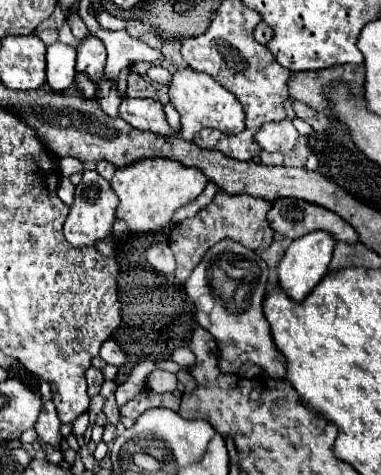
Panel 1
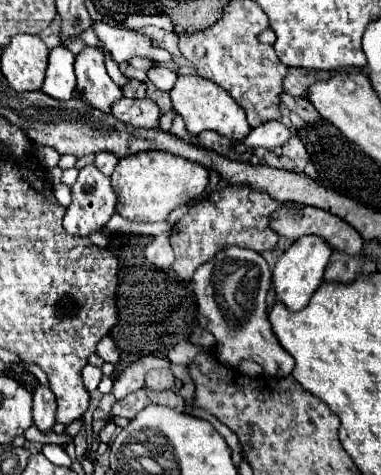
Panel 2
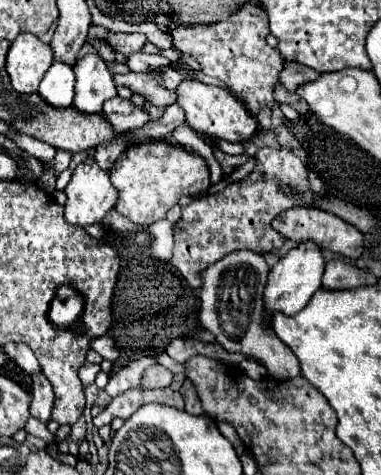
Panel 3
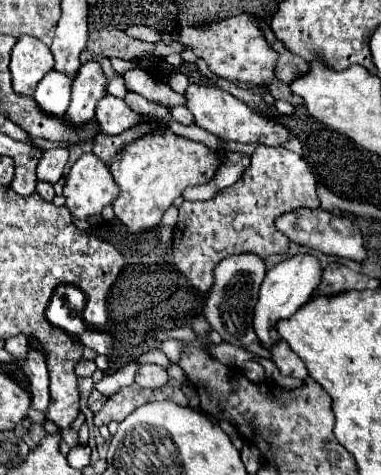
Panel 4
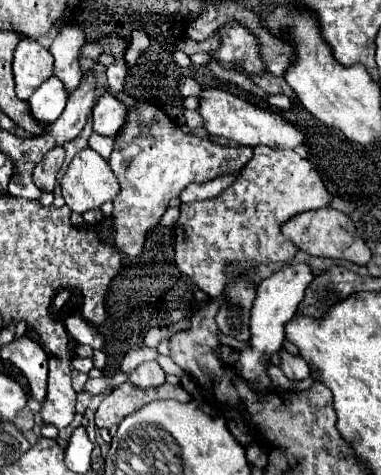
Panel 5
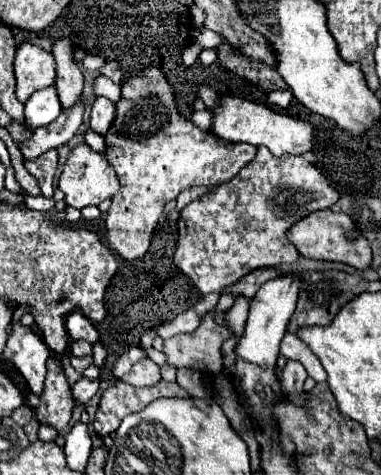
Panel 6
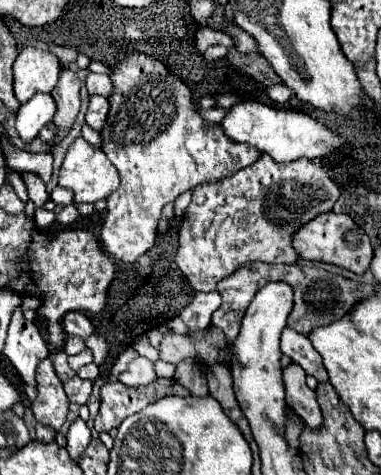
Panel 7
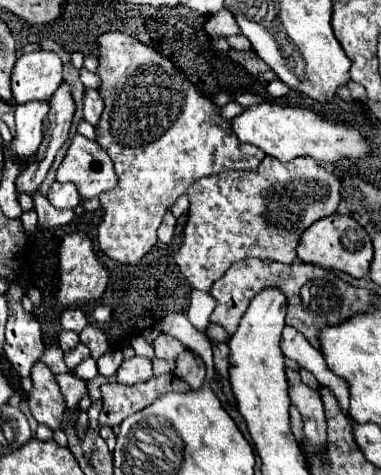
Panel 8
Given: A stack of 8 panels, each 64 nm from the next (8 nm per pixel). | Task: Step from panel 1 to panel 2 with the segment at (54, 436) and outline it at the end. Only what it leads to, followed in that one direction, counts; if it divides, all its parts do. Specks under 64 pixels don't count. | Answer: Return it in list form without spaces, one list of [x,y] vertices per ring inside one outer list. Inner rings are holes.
[[[38,386],[34,392],[34,426],[40,432],[52,432],[56,424],[56,400],[48,386]]]

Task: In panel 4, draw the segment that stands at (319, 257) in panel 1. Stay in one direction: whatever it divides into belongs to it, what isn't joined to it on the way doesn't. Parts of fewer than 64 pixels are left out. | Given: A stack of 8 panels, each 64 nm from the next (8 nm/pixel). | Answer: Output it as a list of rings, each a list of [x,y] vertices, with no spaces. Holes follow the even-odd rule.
[[[294,254],[286,260],[282,260],[280,264],[272,266],[266,272],[266,278],[260,286],[258,304],[254,310],[254,330],[260,338],[260,342],[270,344],[270,342],[280,340],[280,336],[276,332],[276,322],[282,318],[294,316],[296,310],[302,308],[312,298],[320,280],[322,280],[322,266],[320,266],[320,260],[312,254]]]

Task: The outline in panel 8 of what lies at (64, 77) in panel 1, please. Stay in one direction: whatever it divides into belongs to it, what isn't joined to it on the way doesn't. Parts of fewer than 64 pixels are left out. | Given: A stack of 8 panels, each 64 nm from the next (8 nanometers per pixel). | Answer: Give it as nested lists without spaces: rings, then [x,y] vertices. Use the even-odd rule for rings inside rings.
[[[32,100],[16,106],[16,138],[12,140],[8,154],[16,158],[30,158],[42,142],[42,122],[50,112],[48,100]]]

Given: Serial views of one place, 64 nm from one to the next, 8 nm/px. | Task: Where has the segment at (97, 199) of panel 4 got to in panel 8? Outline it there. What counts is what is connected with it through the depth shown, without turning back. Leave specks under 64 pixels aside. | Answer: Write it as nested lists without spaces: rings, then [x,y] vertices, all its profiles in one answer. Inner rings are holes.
[[[76,134],[58,168],[58,182],[72,182],[80,198],[90,200],[112,190],[118,184],[118,176],[110,156],[98,142]]]

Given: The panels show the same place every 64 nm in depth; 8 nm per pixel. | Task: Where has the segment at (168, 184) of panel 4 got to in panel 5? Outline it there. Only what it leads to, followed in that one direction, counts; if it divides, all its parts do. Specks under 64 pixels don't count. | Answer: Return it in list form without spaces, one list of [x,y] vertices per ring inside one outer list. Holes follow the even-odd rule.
[[[140,102],[138,108],[128,108],[128,124],[118,134],[116,148],[108,160],[114,176],[120,182],[120,192],[114,202],[114,236],[116,246],[130,257],[139,256],[144,238],[166,212],[172,198],[192,182],[208,182],[224,172],[242,168],[252,158],[252,148],[226,148],[212,140],[200,140],[180,132],[164,110],[152,102]]]

